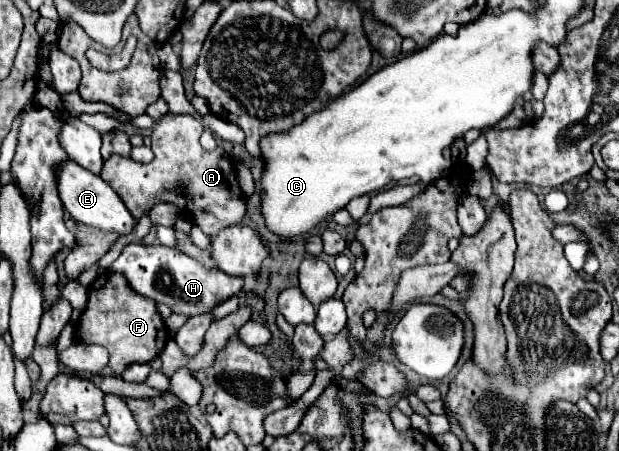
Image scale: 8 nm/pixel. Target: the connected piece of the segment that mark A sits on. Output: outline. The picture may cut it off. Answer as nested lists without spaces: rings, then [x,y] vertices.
[[[167,112],[151,132],[151,148],[155,160],[149,164],[136,164],[130,157],[111,156],[105,160],[101,178],[119,194],[131,216],[139,222],[155,204],[175,204],[187,220],[199,226],[207,236],[215,236],[225,226],[239,224],[247,214],[247,196],[239,188],[235,164],[229,152],[221,146],[205,150],[199,144],[203,124],[191,114]]]

